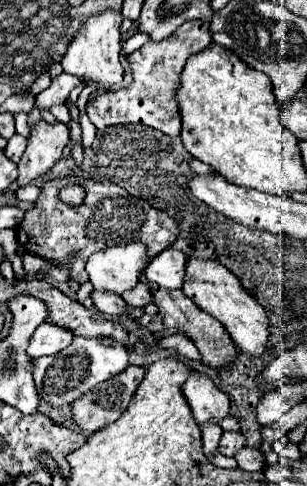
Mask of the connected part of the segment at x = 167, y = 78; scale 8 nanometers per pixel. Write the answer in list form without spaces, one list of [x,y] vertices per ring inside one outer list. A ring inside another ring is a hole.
[[[187,21],[179,31],[169,35],[159,43],[145,43],[135,53],[127,55],[133,83],[125,89],[113,91],[107,89],[105,93],[91,97],[87,101],[87,115],[97,129],[105,129],[117,123],[141,123],[151,129],[157,129],[165,135],[177,137],[181,131],[181,115],[177,103],[177,87],[179,75],[187,63],[187,59],[213,43],[209,23],[207,21]]]

